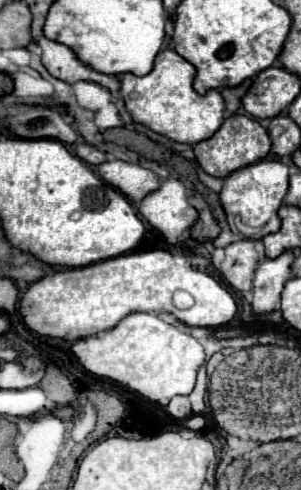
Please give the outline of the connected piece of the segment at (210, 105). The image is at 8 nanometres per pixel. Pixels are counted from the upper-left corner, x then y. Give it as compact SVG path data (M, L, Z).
M164 49L156 55L154 69L148 75L136 77L132 73L126 73L122 77L120 93L124 97L128 113L136 123L146 125L148 129L176 143L196 145L204 139L210 139L220 129L224 121L224 99L220 91L208 91L206 95L198 95L192 89L194 75L194 65L182 59L176 51Z

